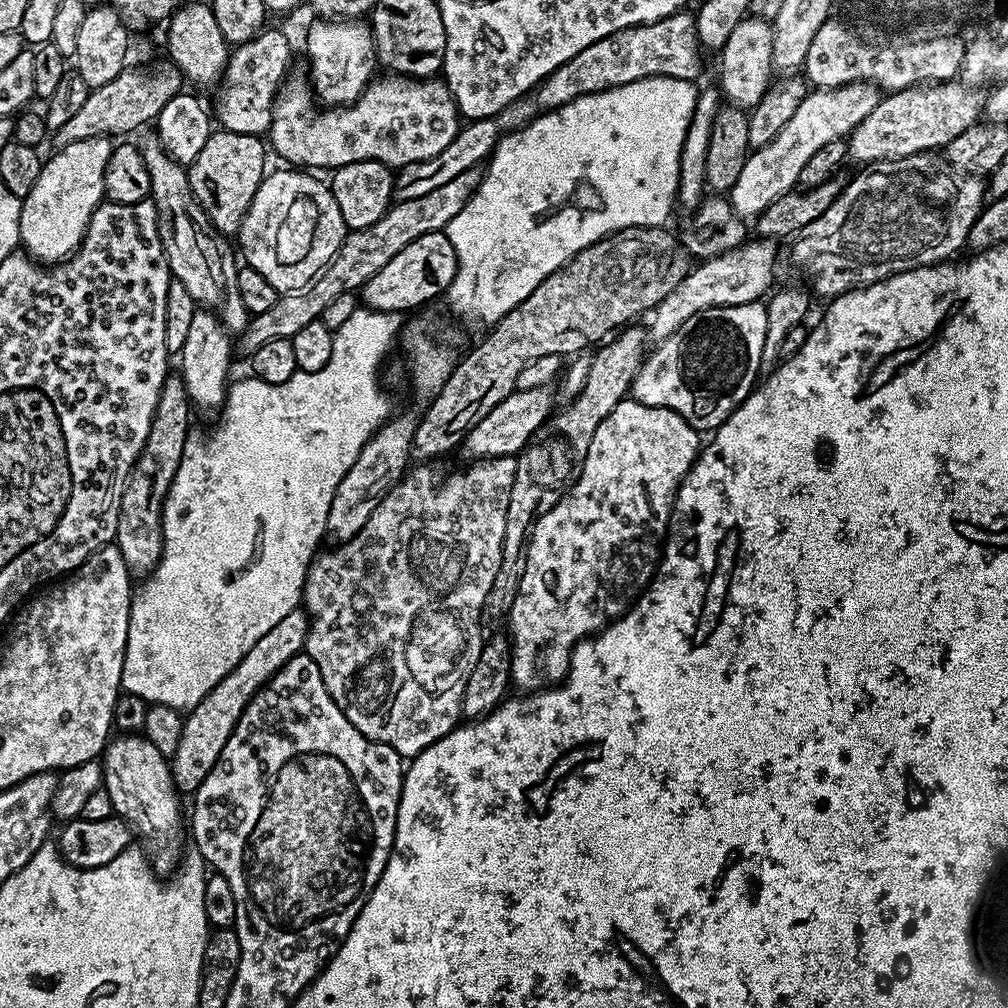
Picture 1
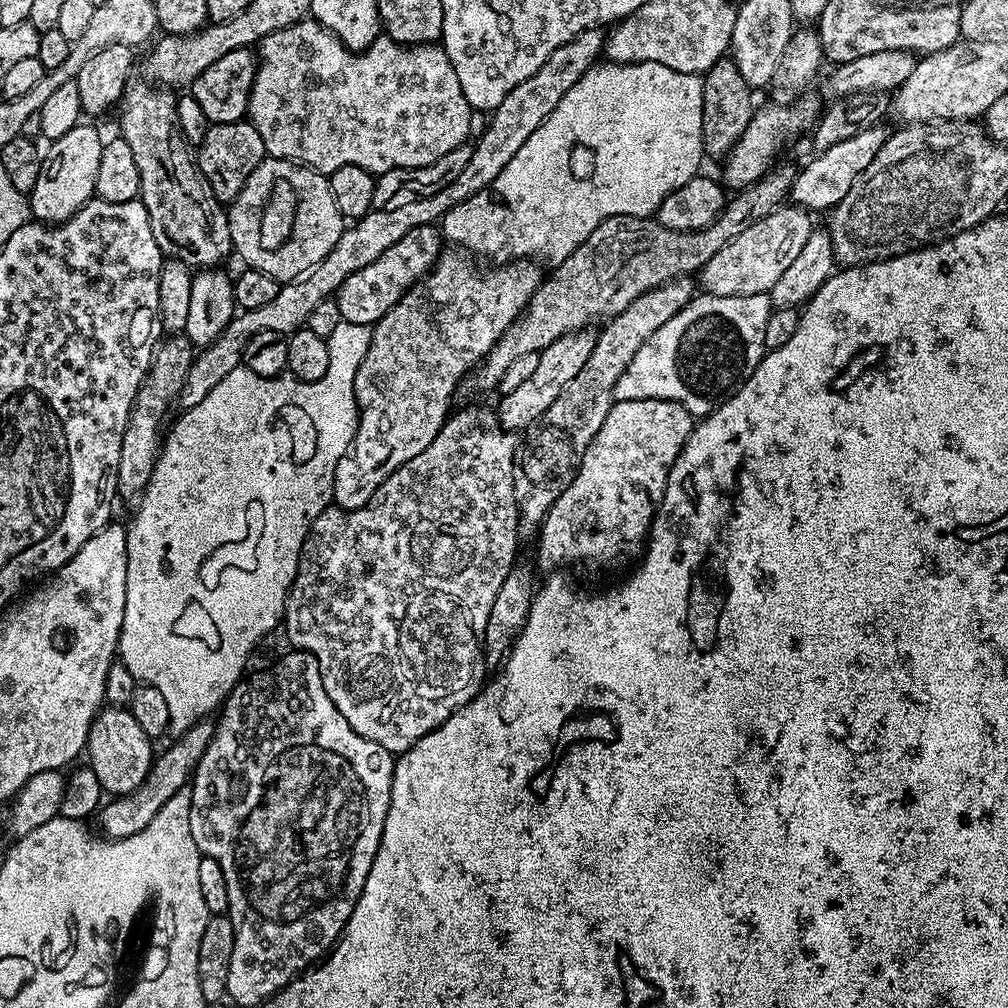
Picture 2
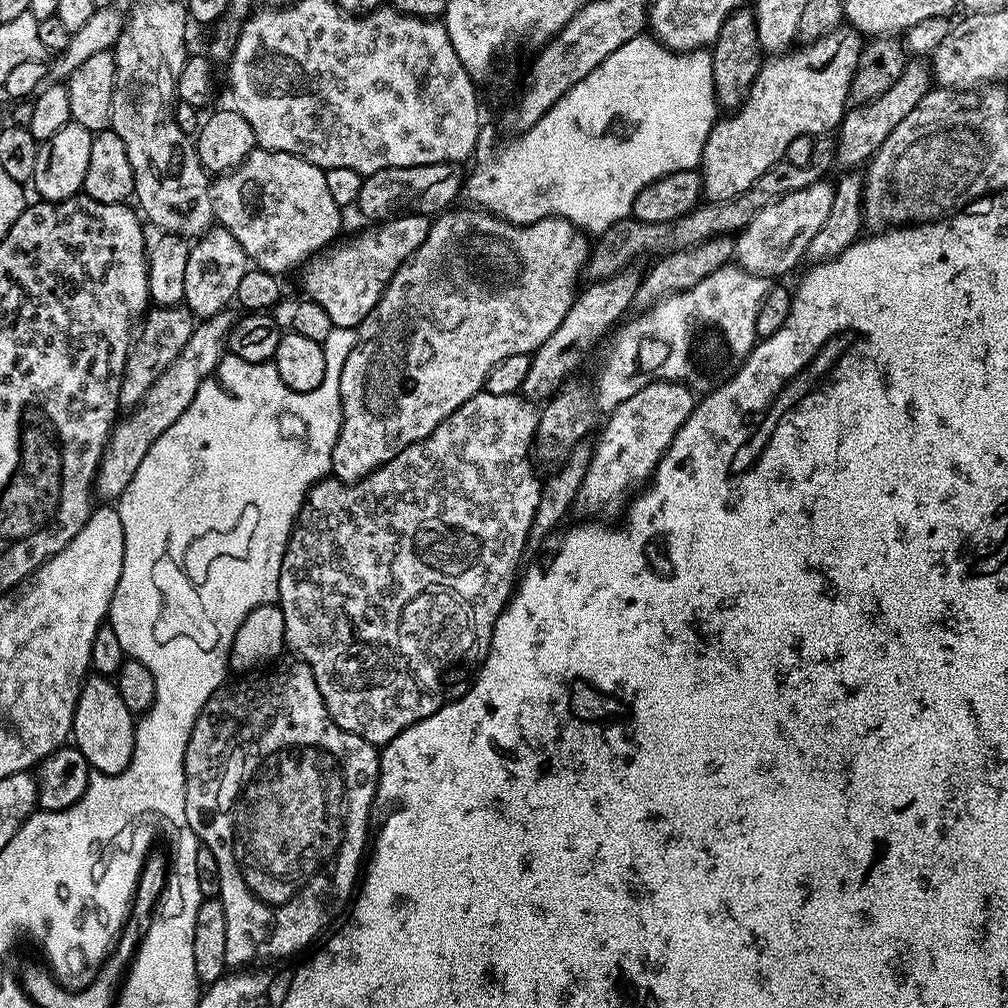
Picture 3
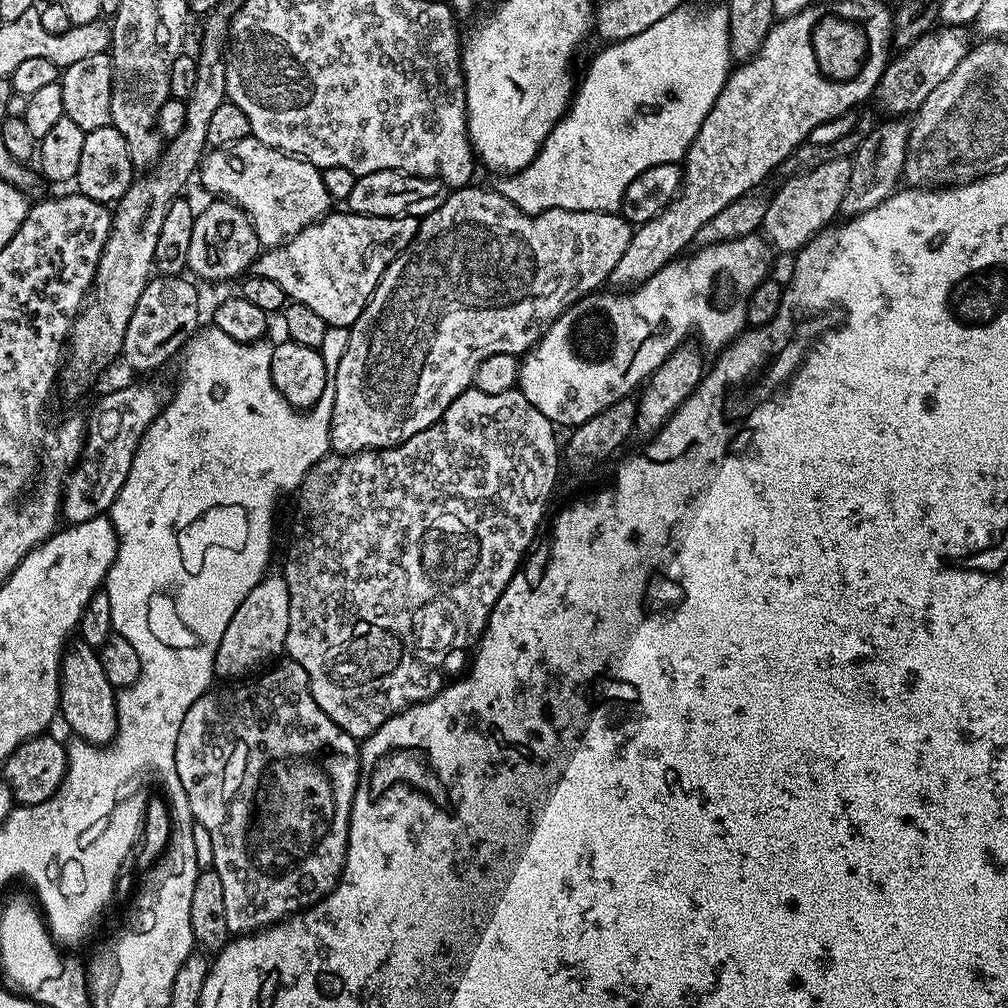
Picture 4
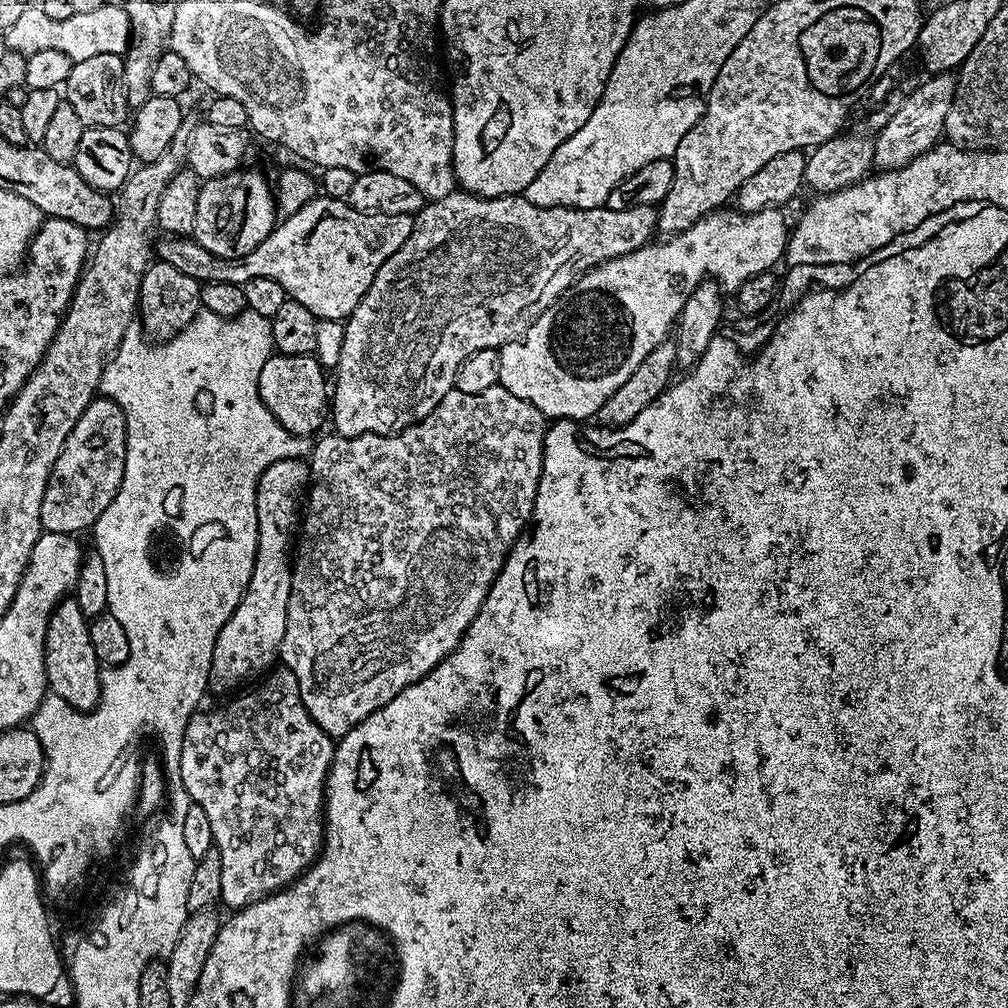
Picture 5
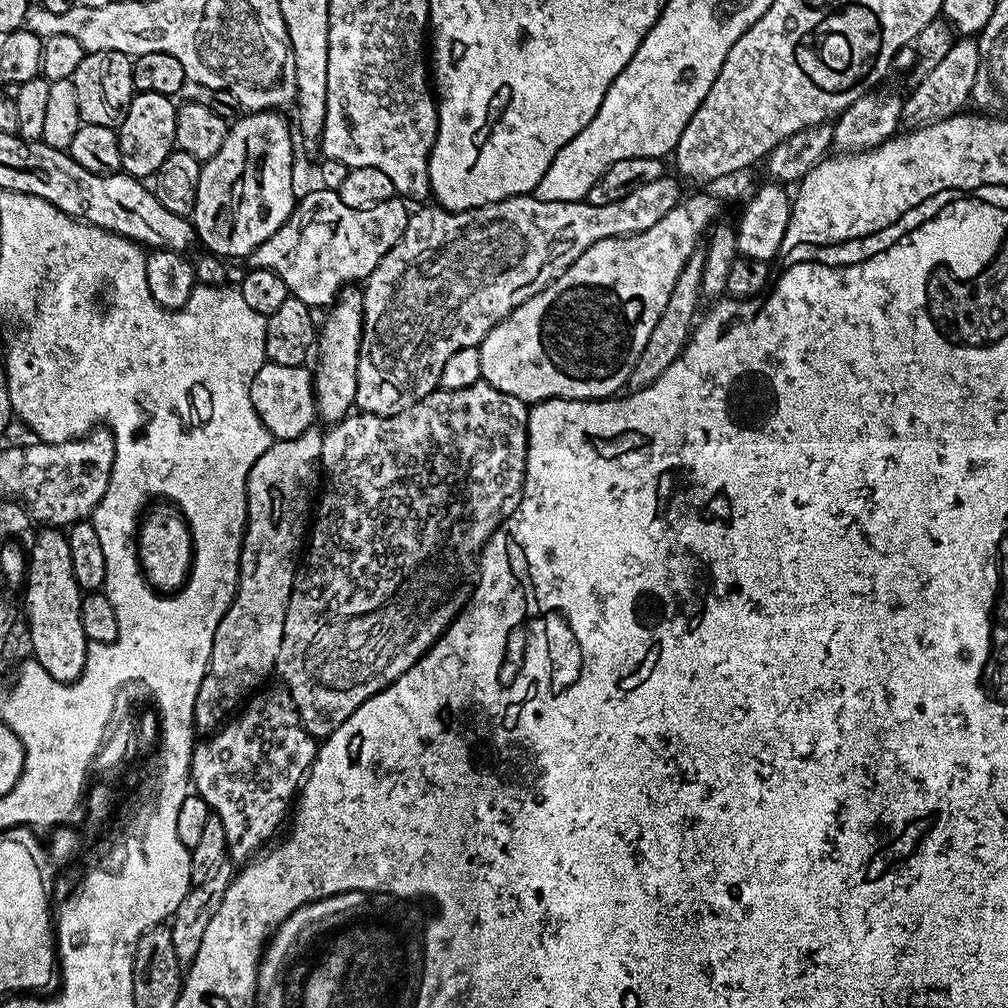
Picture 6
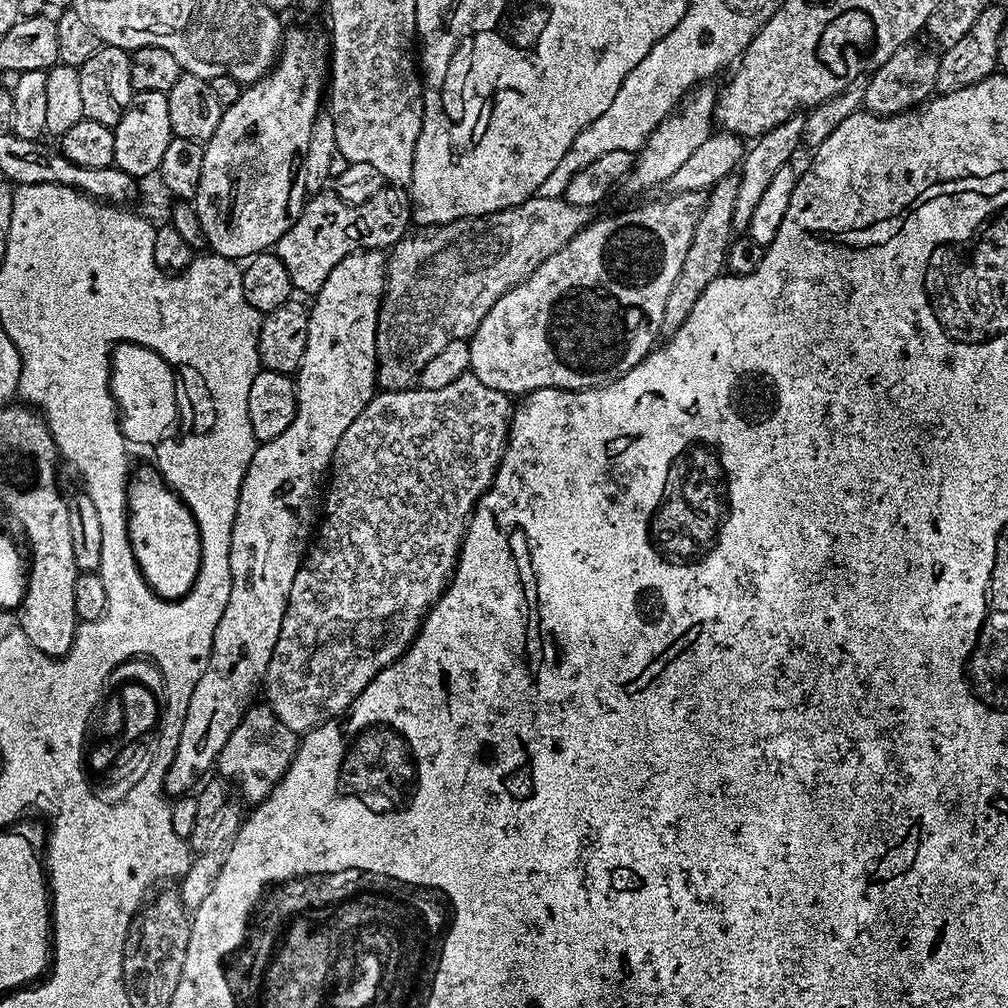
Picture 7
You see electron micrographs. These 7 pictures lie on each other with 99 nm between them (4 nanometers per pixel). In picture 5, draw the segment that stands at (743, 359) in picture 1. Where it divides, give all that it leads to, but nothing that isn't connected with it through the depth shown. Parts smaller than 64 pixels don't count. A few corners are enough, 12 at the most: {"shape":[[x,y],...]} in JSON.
{"shape":[[779,207],[717,210],[582,273],[498,350],[499,387],[587,421],[788,251]]}

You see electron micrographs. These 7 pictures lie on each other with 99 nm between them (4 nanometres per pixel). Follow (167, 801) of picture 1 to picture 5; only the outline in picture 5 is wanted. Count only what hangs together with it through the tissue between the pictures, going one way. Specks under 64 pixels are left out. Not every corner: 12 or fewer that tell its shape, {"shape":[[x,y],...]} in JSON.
{"shape":[[74,598],[44,639],[51,695],[80,712],[100,700],[102,665]]}

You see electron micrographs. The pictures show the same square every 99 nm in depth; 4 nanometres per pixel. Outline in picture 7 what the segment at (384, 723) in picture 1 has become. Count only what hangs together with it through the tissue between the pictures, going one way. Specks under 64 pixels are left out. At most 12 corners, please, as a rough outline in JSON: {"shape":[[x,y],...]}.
{"shape":[[380,390],[332,455],[262,685],[292,732],[404,655],[514,411]]}

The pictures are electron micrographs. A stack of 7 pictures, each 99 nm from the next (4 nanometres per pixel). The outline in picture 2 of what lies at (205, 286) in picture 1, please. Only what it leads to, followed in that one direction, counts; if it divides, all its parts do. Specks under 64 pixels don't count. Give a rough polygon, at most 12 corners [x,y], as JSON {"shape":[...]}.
{"shape":[[133,79],[119,135],[165,257],[212,270],[227,211],[176,123],[177,97]]}

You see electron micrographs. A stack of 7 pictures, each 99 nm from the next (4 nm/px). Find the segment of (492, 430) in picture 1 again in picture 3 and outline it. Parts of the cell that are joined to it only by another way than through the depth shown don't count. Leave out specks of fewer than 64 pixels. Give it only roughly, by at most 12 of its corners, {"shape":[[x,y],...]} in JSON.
{"shape":[[639,271],[589,283],[531,353],[520,387],[544,402],[635,305]]}

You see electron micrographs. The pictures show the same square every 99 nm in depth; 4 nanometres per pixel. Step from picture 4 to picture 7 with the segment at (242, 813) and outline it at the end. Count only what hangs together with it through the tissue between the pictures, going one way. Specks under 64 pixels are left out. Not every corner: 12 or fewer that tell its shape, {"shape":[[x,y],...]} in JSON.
{"shape":[[256,702],[215,771],[255,806],[288,773],[297,733]]}

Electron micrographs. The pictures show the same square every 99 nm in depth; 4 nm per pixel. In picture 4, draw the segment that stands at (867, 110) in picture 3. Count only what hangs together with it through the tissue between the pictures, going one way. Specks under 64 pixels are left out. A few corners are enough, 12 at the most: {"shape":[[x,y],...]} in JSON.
{"shape":[[940,26],[893,55],[874,101],[889,117],[915,113],[954,74],[967,27]]}

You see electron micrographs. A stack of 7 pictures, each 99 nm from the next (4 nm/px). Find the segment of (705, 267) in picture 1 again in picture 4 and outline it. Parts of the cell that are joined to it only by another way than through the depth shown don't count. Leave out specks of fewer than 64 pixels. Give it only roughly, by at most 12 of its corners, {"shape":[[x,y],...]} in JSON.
{"shape":[[851,159],[816,162],[768,200],[773,249],[795,254],[840,212]]}

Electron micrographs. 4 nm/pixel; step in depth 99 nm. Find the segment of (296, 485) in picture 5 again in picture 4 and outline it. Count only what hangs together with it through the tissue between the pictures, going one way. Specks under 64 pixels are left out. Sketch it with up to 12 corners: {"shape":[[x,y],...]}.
{"shape":[[263,576],[234,610],[215,675],[236,682],[283,657],[290,594]]}

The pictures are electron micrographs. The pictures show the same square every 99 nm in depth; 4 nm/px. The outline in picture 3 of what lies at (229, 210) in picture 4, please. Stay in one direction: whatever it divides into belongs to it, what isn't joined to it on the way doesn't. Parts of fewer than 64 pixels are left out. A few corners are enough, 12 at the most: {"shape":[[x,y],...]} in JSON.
{"shape":[[213,226],[190,247],[184,304],[209,320],[250,267],[238,238]]}

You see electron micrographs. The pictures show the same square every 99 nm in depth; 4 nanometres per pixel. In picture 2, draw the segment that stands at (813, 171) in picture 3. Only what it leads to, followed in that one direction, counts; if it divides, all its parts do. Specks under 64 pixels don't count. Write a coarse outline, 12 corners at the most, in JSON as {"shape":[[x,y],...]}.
{"shape":[[784,166],[710,226],[611,216],[540,281],[464,377],[493,392],[521,354],[692,276],[791,193]]}

